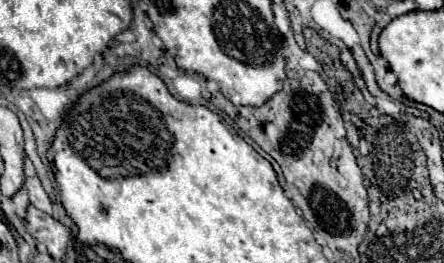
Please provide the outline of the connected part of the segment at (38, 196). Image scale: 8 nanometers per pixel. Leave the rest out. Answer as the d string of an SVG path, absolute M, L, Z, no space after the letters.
M26 178L26 190L28 190L32 206L36 206L38 210L44 210L46 214L52 214L52 200L44 192L44 188L42 188L38 178Z

